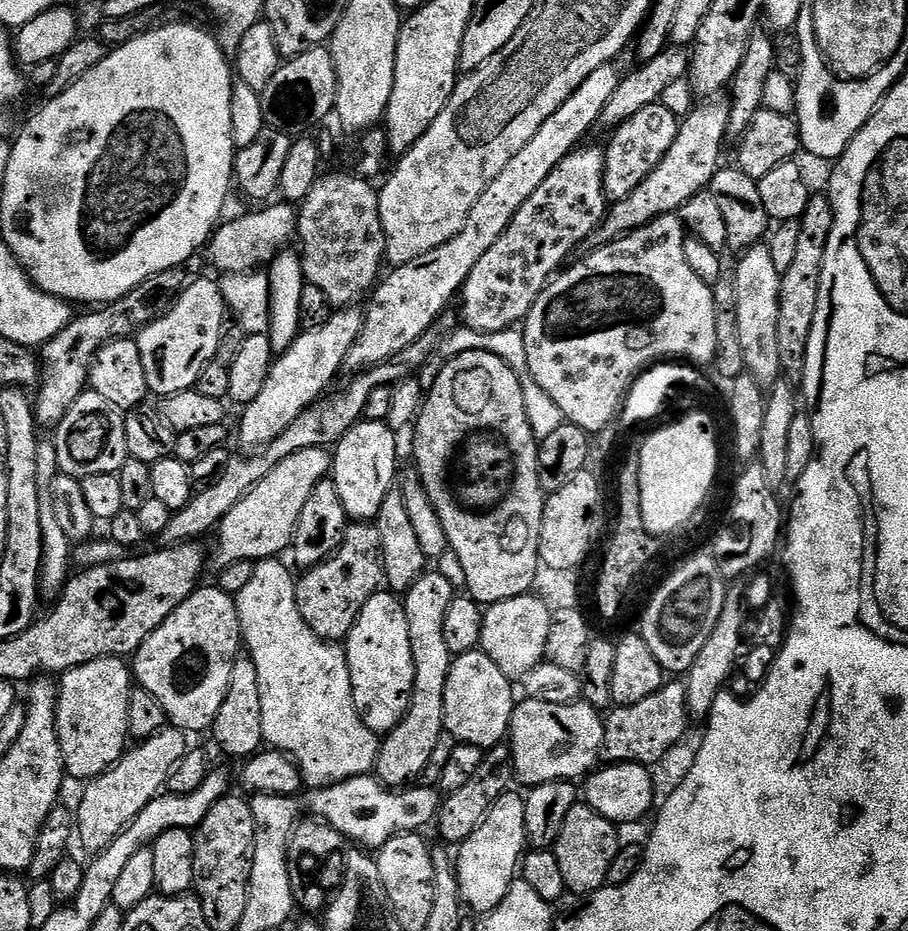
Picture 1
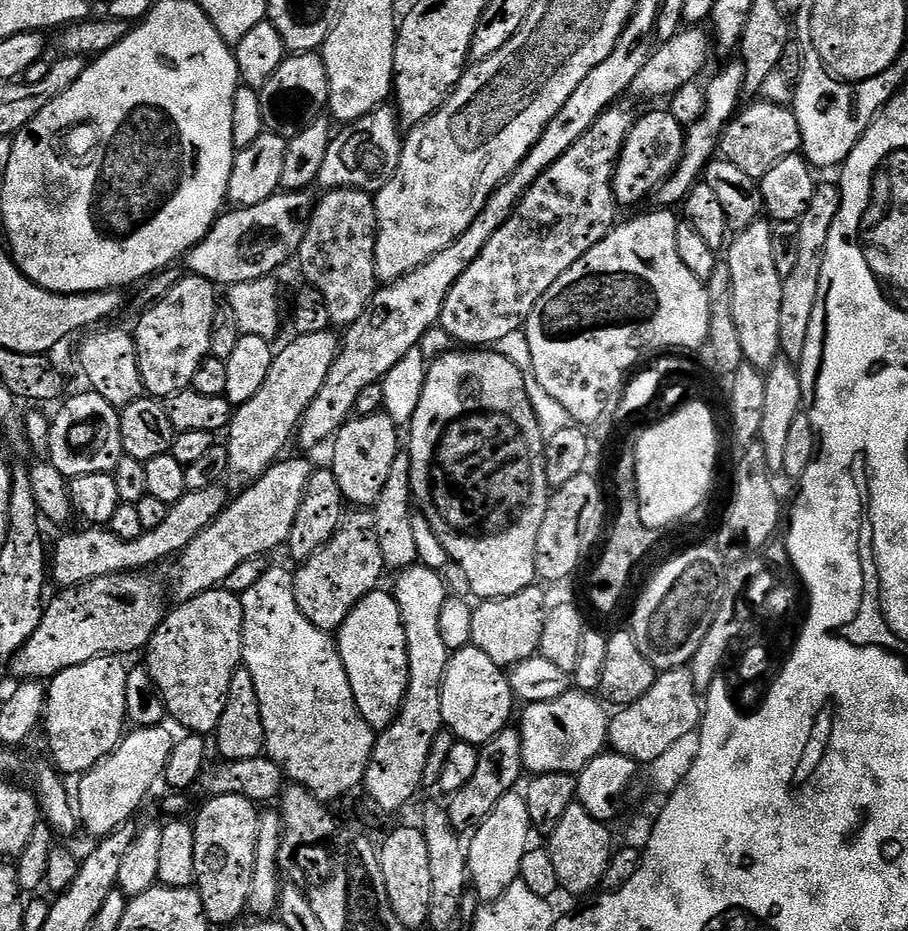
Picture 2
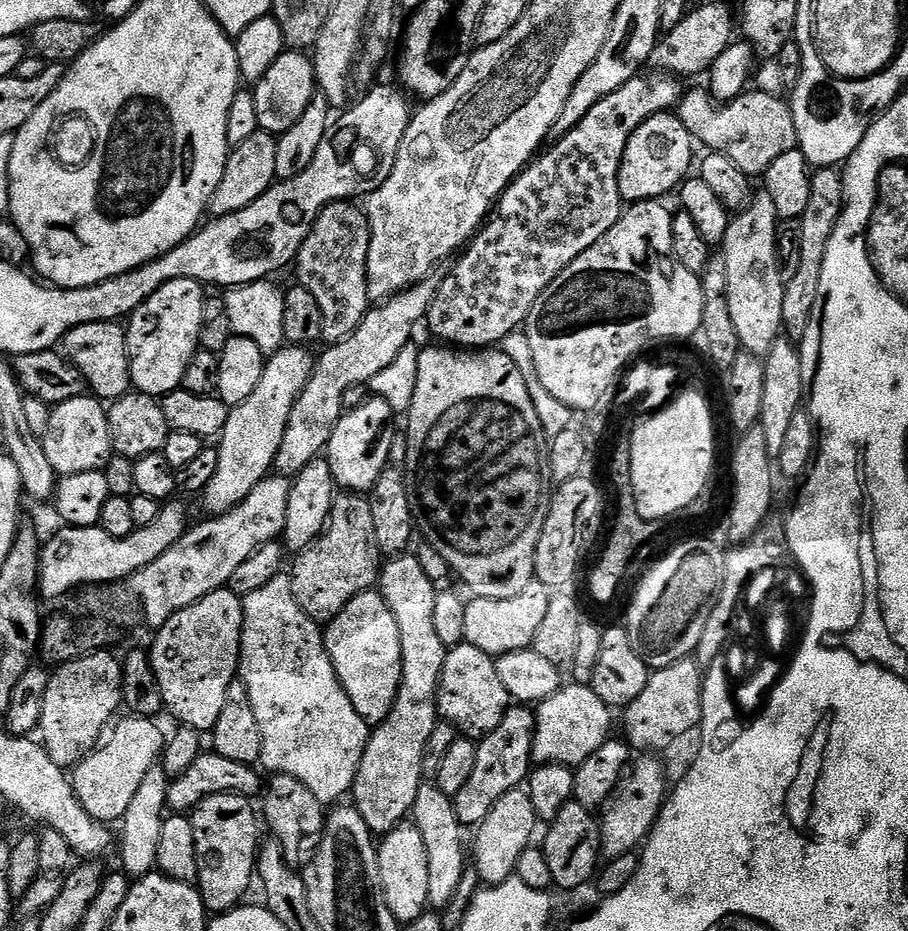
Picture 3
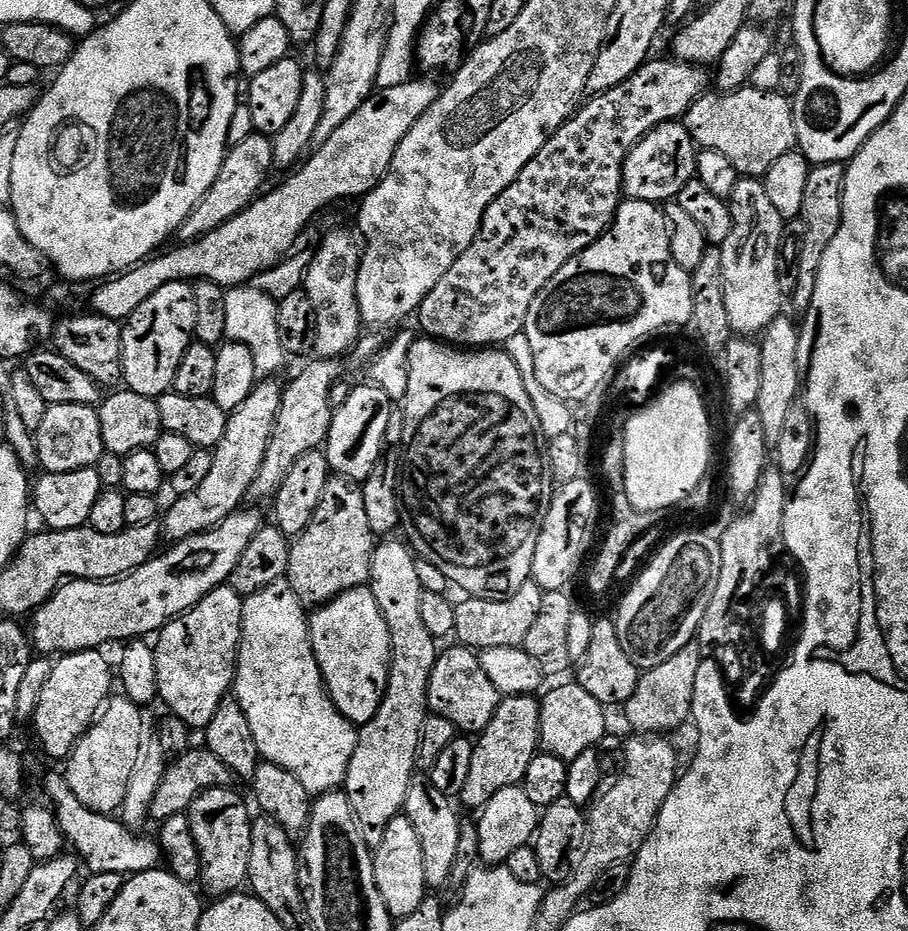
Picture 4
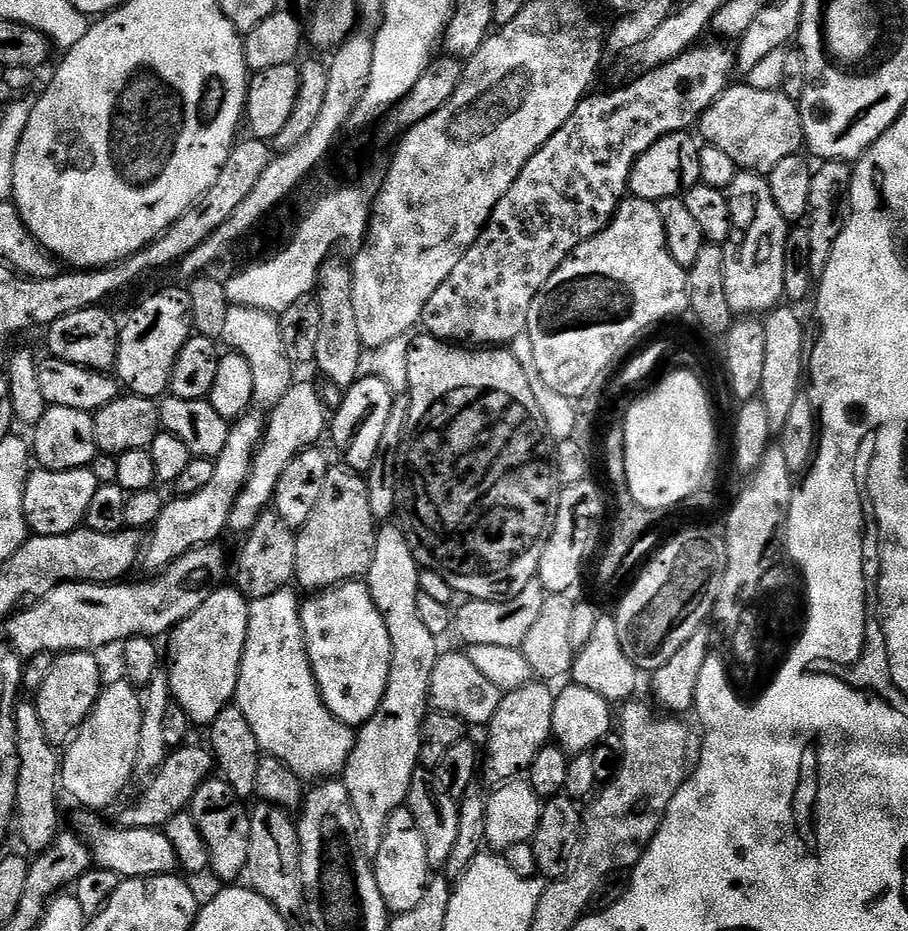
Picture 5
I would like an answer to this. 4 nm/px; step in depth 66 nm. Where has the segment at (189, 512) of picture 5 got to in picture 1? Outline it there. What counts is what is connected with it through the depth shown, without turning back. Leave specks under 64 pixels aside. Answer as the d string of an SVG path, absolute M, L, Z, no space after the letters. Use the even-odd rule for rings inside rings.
M359 307L333 311L321 328L301 331L293 344L273 359L258 398L243 405L241 411L244 413L240 416L240 440L248 450L259 450L274 442L298 414L313 407L325 395L323 392L331 386L332 379L342 372L346 354L350 354L350 346L354 346L363 325L364 314Z

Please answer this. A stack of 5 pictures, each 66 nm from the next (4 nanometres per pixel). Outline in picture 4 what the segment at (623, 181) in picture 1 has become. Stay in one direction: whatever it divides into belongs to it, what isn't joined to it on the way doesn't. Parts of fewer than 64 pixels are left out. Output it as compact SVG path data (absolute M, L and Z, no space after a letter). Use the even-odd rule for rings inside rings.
M683 123L663 124L650 130L650 134L646 134L646 138L642 138L642 142L638 142L638 146L634 146L626 158L623 195L630 200L659 205L675 201L682 186L695 177L697 155L698 146L684 129Z

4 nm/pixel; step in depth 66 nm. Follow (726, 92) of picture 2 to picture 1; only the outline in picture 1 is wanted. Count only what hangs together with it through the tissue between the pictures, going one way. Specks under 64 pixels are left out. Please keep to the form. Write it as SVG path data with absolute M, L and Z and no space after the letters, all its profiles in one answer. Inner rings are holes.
M713 98L700 102L693 107L687 116L680 120L680 133L674 138L674 146L666 150L666 158L654 166L648 177L626 198L615 201L609 207L604 221L588 241L589 249L595 250L609 244L629 232L646 226L659 216L670 216L679 213L683 204L690 202L694 194L705 191L711 185L714 174L722 167L720 151L728 140L728 123L730 122L730 103L724 98Z

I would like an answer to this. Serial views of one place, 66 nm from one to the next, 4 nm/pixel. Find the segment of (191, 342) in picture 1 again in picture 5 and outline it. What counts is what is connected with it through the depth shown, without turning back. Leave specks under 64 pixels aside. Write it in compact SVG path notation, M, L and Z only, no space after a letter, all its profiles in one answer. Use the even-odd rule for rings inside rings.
M187 287L164 288L148 296L123 321L118 342L114 376L131 395L156 400L169 391L174 362L194 335L192 307Z

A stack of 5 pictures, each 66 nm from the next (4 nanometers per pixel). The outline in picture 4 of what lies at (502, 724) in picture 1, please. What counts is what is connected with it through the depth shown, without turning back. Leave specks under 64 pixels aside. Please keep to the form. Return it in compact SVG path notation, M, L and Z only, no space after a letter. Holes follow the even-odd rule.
M463 646L448 648L439 653L436 665L430 674L428 687L429 713L450 718L454 726L464 734L479 734L494 718L494 710L498 710L501 702L500 691L490 682L490 674L482 670L479 655L473 649Z

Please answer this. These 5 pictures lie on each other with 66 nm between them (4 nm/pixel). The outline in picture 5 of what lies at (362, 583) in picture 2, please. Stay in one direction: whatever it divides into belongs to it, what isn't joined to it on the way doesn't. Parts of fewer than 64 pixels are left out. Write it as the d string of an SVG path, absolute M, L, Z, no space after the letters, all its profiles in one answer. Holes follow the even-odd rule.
M343 466L329 467L326 482L322 486L322 494L314 506L310 518L296 532L296 563L295 583L305 588L305 593L315 594L325 592L327 588L337 588L339 584L347 584L350 580L360 580L367 577L370 562L374 562L374 546L378 521L370 514L370 498L368 497L368 482L361 473Z

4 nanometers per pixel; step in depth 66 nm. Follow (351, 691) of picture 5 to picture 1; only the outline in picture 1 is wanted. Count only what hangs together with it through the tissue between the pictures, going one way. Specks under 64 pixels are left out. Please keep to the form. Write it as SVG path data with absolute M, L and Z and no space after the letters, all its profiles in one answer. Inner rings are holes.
M391 590L376 592L366 606L362 606L362 614L358 614L358 622L350 630L346 641L348 665L350 666L350 686L354 690L354 706L358 706L358 714L362 722L371 732L387 734L404 720L408 712L410 698L414 690L414 654L410 650L410 626L406 623L404 601Z

